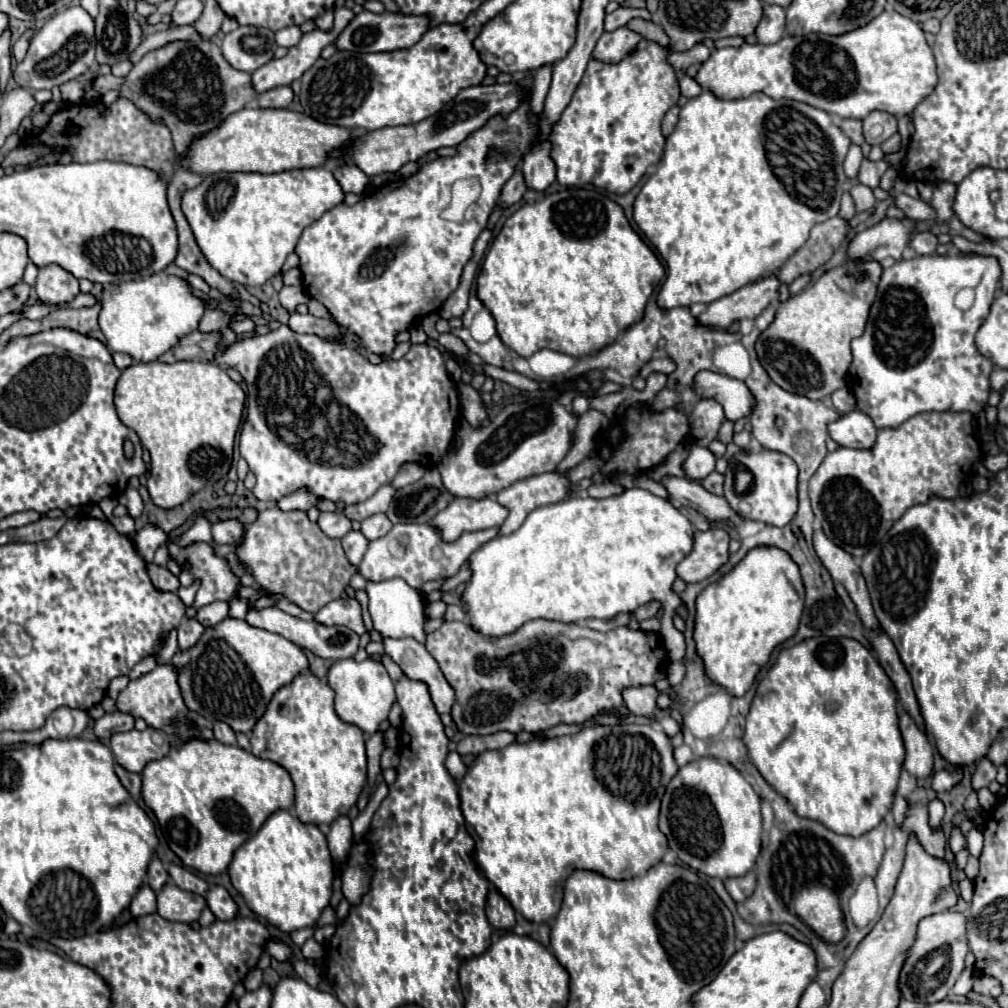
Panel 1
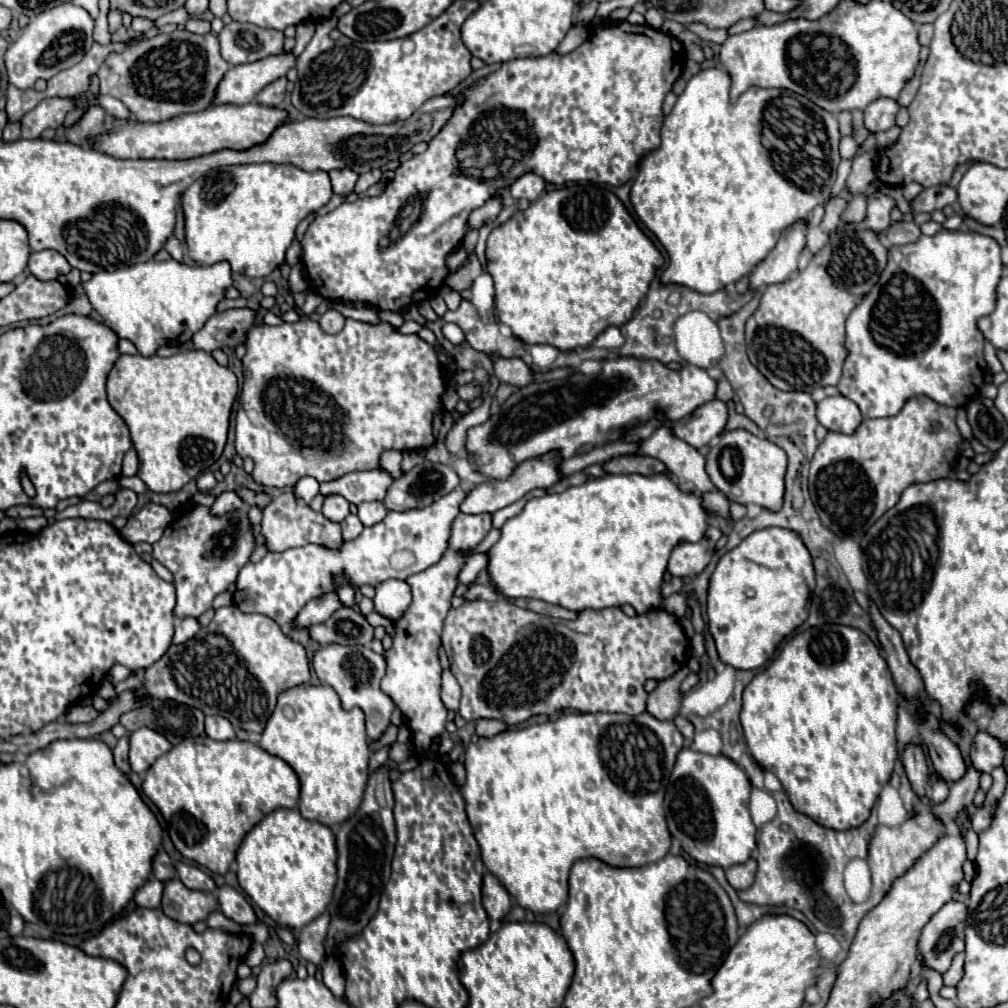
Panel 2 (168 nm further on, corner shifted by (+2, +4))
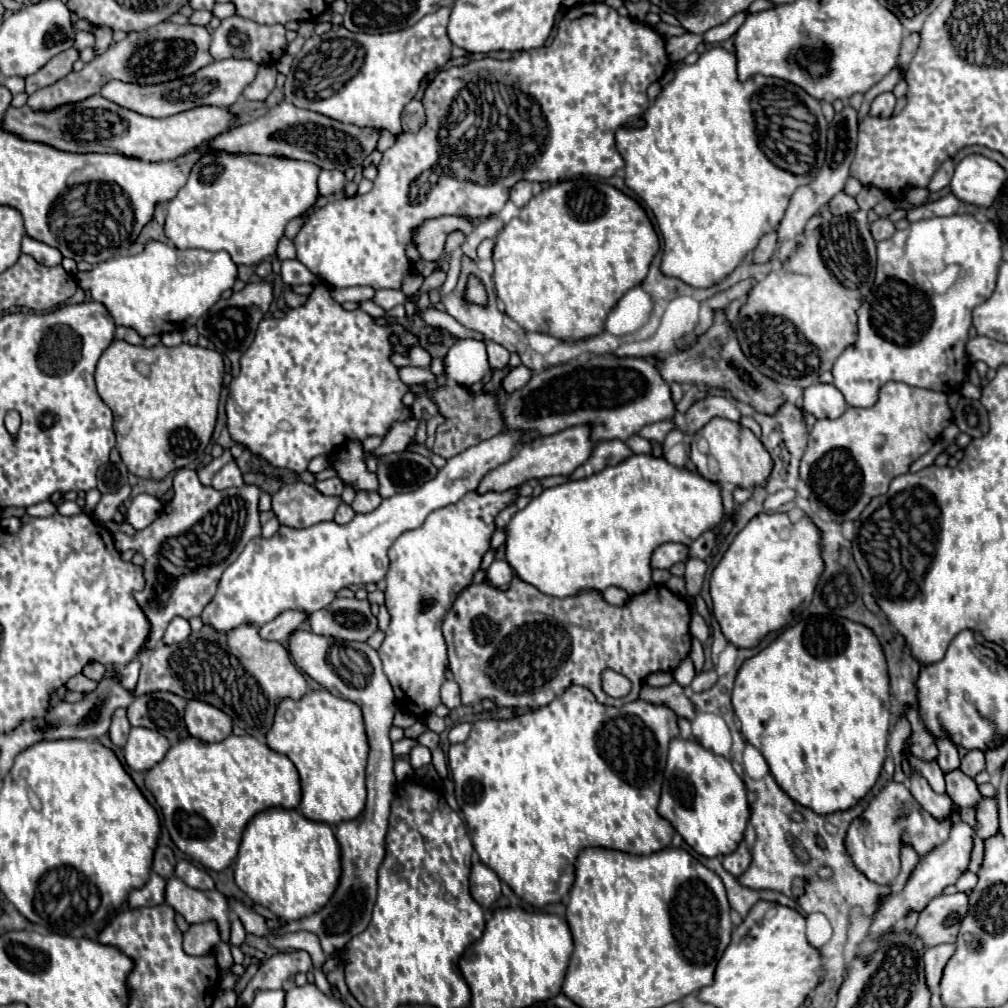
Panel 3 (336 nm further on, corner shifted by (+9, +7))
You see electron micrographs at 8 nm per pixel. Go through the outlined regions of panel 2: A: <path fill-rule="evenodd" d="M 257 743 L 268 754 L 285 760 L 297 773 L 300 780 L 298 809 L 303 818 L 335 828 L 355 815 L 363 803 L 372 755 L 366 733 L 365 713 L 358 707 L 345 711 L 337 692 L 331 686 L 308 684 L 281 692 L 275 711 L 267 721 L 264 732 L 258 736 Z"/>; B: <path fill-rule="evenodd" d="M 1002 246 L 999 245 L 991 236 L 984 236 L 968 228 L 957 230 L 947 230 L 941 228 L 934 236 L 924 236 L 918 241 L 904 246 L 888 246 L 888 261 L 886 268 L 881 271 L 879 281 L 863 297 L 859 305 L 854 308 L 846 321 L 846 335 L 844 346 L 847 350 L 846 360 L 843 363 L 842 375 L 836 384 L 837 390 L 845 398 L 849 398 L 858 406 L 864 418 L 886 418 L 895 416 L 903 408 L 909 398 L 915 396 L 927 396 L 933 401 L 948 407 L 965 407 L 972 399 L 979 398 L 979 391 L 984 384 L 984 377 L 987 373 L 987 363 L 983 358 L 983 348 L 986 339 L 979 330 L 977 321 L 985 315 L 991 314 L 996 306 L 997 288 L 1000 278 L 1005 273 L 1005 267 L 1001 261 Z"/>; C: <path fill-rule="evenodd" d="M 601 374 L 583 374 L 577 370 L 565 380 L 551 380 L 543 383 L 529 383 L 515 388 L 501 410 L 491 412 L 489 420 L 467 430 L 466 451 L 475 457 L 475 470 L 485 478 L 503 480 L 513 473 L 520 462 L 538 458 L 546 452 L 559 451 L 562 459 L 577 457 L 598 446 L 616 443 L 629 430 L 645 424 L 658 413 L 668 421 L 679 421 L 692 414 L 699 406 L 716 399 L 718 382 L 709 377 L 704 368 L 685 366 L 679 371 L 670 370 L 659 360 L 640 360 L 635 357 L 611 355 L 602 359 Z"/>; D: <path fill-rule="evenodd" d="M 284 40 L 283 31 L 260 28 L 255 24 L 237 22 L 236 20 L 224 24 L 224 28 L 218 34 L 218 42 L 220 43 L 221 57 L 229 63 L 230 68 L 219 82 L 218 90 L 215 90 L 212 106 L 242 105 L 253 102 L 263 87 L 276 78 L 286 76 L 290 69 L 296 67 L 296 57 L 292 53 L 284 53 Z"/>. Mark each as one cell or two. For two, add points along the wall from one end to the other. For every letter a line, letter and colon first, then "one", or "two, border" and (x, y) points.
A: one
B: one
C: one
D: two, border (283, 53), (276, 53), (245, 64), (230, 65)

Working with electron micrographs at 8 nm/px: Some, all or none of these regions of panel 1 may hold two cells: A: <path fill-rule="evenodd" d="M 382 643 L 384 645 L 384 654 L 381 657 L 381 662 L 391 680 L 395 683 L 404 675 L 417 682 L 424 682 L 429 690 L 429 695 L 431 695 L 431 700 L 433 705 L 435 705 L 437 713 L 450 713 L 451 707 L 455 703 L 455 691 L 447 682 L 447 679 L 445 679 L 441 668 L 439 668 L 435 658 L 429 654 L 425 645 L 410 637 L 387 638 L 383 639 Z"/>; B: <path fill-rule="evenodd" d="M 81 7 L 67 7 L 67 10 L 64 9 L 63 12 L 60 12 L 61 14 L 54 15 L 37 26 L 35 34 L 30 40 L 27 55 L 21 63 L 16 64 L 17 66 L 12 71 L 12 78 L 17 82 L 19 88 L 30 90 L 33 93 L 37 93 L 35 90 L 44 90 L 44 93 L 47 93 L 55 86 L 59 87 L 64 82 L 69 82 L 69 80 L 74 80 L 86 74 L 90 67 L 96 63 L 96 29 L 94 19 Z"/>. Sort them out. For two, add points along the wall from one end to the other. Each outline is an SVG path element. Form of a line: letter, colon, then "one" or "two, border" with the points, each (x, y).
A: two, border (384, 653), (394, 663), (403, 674)
B: one

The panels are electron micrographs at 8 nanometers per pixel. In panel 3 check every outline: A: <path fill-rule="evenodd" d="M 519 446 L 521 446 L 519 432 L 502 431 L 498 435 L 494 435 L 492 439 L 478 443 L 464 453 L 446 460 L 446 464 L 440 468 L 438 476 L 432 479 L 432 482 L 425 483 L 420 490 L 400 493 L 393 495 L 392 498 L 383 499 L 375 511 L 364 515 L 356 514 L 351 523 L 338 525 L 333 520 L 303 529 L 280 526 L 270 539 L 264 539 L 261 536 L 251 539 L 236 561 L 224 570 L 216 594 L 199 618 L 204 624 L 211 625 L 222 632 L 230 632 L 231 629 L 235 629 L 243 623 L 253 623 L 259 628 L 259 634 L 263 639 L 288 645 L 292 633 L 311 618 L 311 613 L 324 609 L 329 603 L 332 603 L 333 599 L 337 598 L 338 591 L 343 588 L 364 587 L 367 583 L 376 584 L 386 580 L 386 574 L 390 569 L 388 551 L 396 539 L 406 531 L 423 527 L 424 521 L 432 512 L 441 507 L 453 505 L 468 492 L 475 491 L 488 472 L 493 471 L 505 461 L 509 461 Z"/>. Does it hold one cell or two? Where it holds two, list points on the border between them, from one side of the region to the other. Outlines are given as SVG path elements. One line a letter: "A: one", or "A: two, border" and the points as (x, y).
A: two, border (310, 614), (299, 609), (288, 609), (280, 612), (258, 627)

